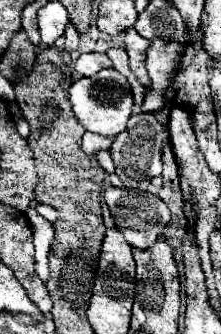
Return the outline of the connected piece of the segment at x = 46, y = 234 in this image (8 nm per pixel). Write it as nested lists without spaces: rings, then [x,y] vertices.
[[[28,209],[26,217],[32,225],[33,243],[35,246],[34,269],[38,271],[40,279],[48,279],[50,267],[48,267],[48,255],[52,249],[52,241],[54,241],[54,227],[50,221],[46,221],[36,209]]]

